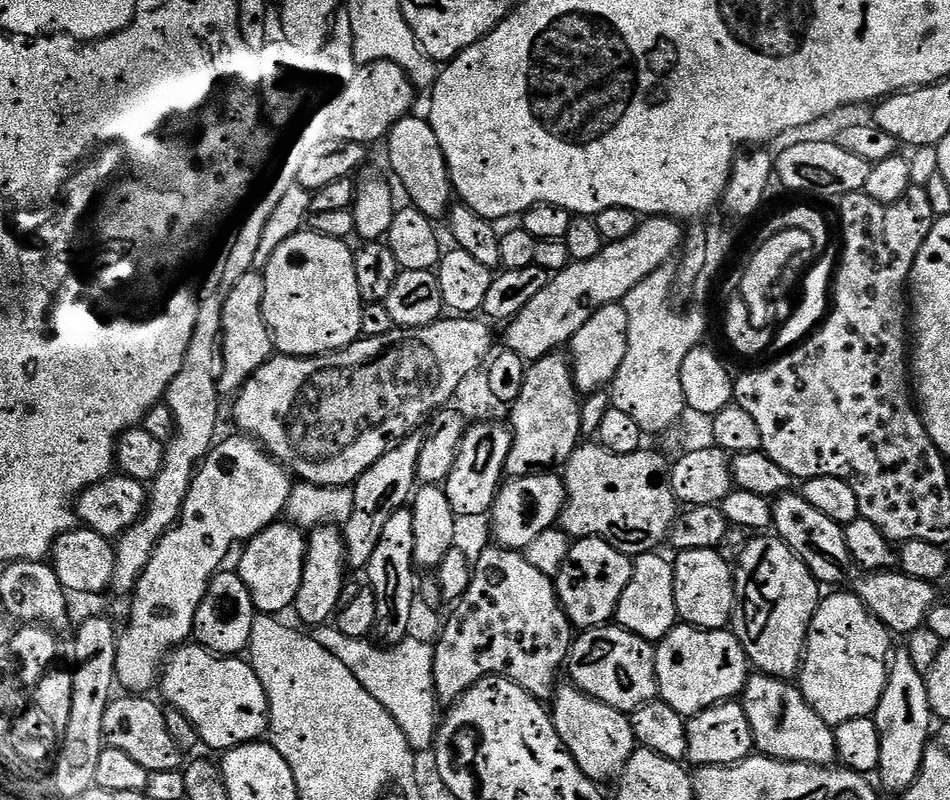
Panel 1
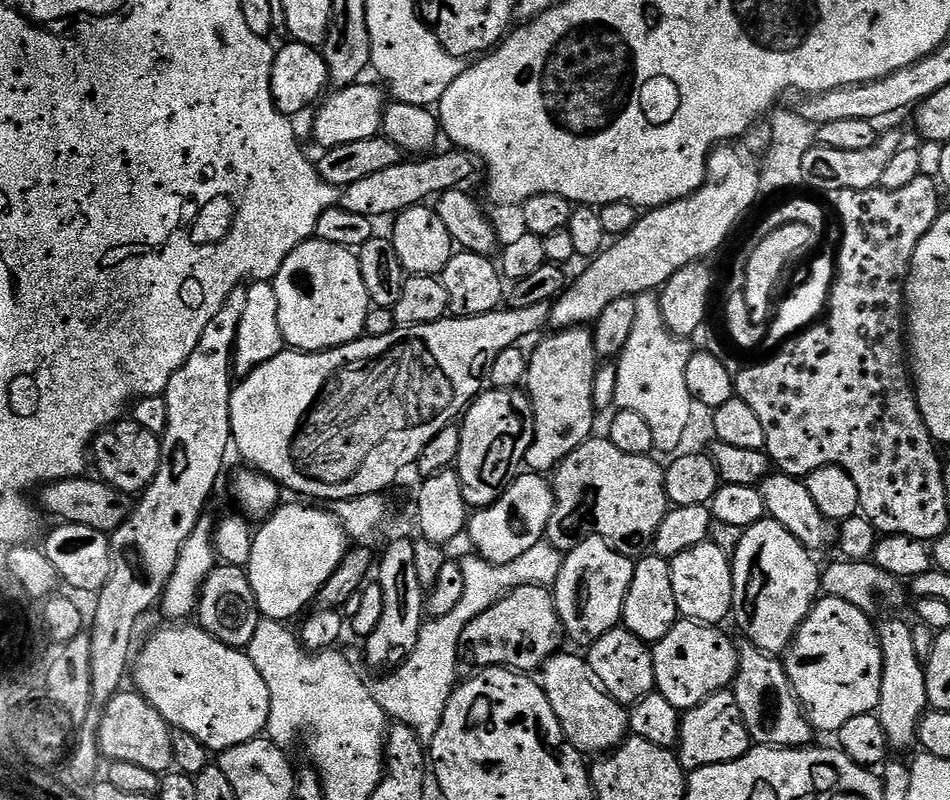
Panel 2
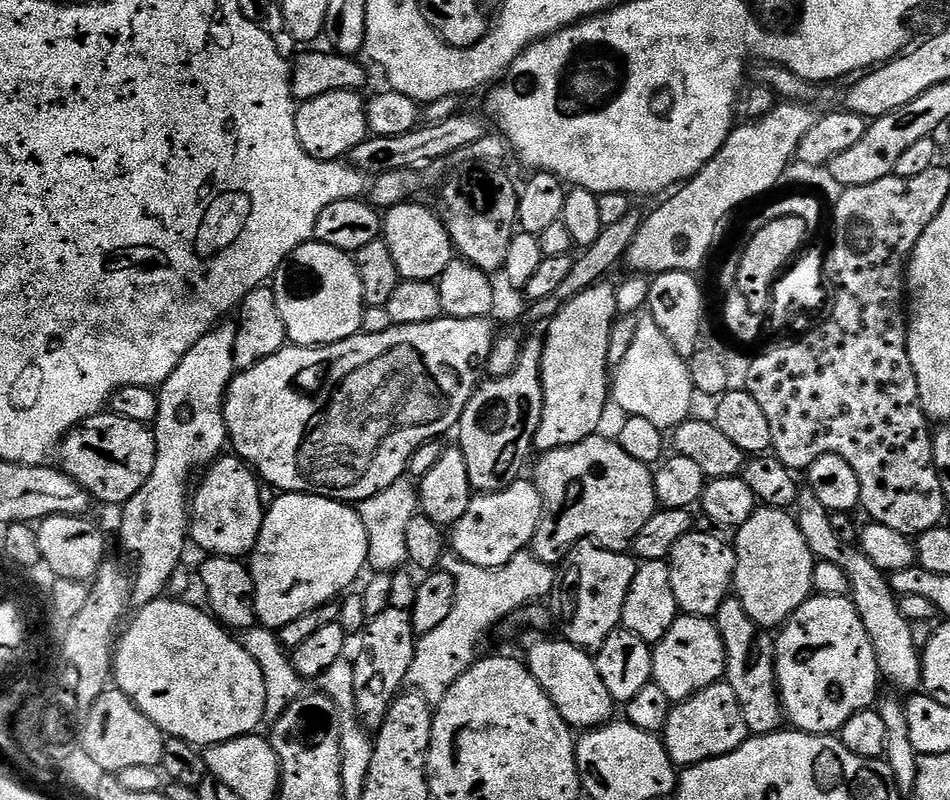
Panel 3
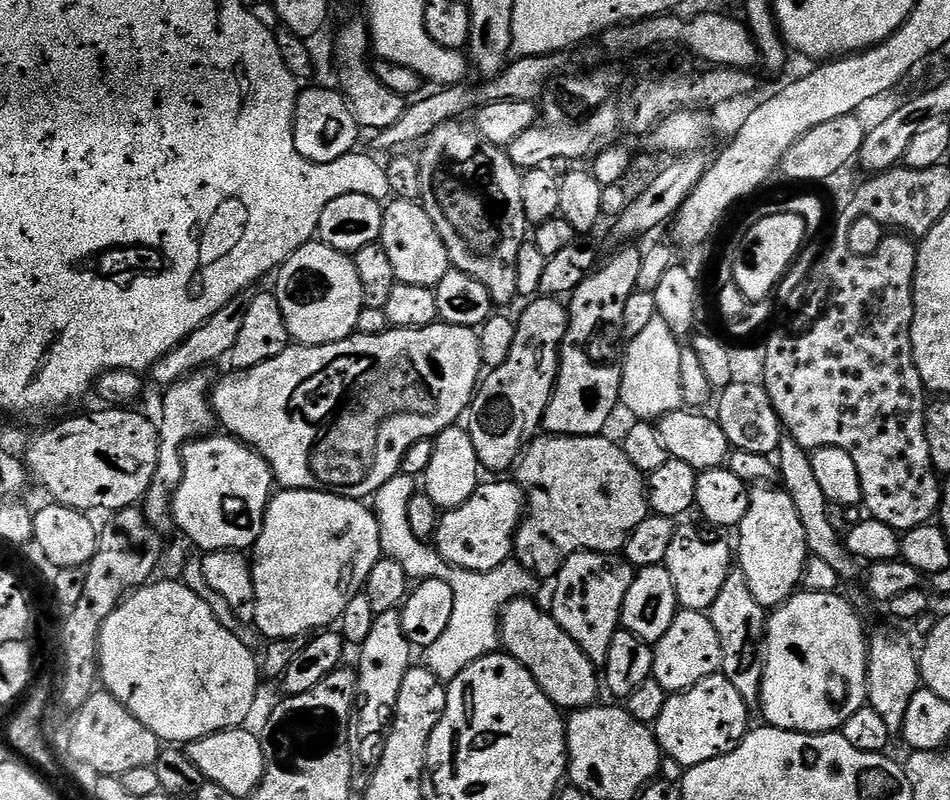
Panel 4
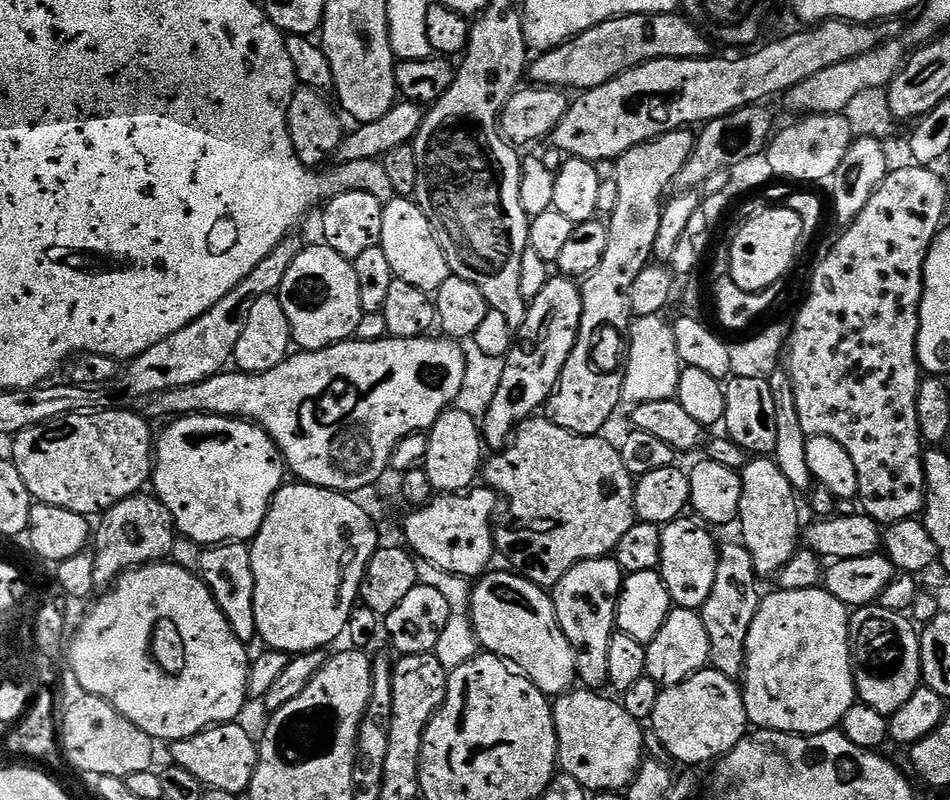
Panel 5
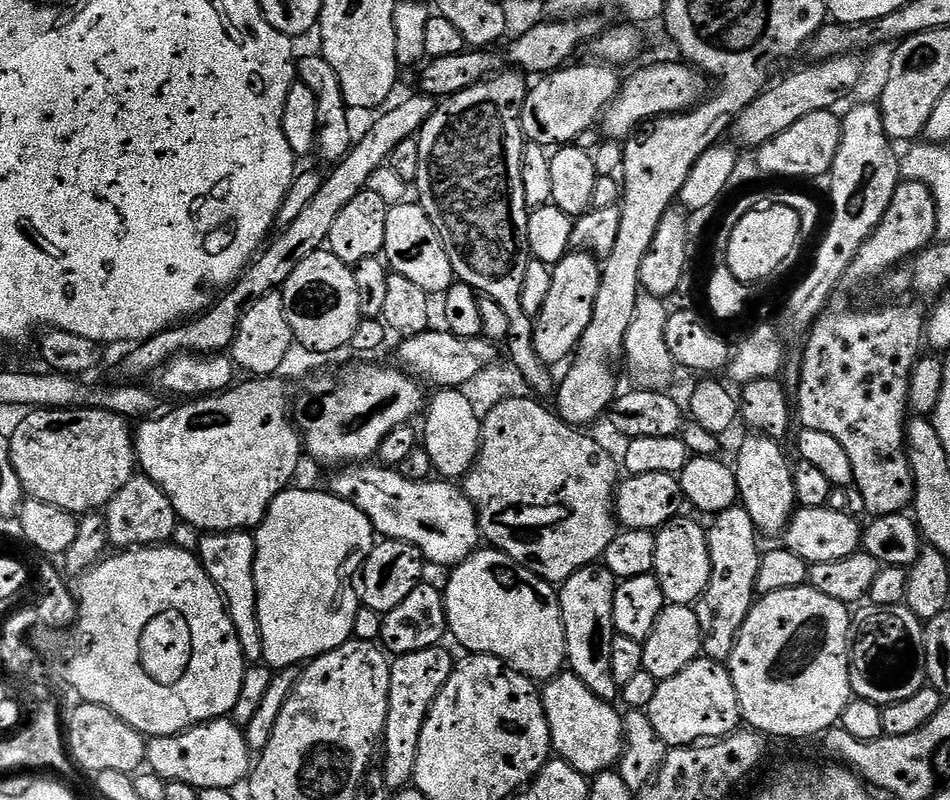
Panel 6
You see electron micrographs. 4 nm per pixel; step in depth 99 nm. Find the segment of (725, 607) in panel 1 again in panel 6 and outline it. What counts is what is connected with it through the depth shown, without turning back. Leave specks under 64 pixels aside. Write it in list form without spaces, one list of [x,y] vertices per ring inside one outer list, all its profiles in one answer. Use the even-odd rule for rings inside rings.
[[[677,518],[663,524],[656,532],[656,567],[654,575],[662,586],[662,594],[668,604],[695,605],[706,590],[712,577],[710,550],[705,525],[696,520]]]

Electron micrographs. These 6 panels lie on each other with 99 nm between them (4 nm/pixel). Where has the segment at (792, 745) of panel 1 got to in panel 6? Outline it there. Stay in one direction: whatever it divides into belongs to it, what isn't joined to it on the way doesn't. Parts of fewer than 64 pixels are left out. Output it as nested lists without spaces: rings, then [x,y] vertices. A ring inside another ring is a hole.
[[[742,506],[717,512],[711,520],[712,525],[709,523],[706,531],[712,577],[694,607],[698,614],[698,626],[702,626],[703,655],[707,659],[724,662],[734,650],[738,634],[757,599],[756,579],[762,547],[756,541],[758,533],[754,522]]]

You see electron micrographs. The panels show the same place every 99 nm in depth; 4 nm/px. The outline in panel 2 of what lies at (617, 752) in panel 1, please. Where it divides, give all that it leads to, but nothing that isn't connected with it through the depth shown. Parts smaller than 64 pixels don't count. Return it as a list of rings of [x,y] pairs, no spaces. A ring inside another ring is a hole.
[[[564,650],[550,657],[539,673],[538,683],[543,688],[554,714],[558,714],[558,722],[566,738],[579,752],[608,754],[624,743],[629,735],[628,708],[600,687],[583,655],[571,656],[568,650]]]

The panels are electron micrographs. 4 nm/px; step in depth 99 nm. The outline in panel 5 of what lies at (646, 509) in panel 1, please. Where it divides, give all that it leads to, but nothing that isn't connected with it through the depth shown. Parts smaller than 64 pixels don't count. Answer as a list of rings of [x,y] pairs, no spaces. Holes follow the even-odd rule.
[[[529,418],[525,420],[524,423],[516,429],[507,447],[487,457],[486,463],[482,468],[482,480],[493,492],[499,494],[503,499],[504,496],[508,499],[508,509],[505,510],[504,517],[502,517],[502,512],[494,528],[495,551],[499,553],[499,555],[501,552],[501,554],[513,564],[509,565],[511,565],[519,575],[524,576],[530,582],[534,582],[540,588],[549,590],[555,588],[557,582],[559,582],[571,568],[578,566],[578,562],[597,560],[603,556],[611,557],[613,553],[615,553],[618,542],[622,542],[622,538],[626,535],[626,530],[630,530],[630,526],[638,523],[636,519],[636,507],[634,506],[636,486],[630,470],[626,470],[626,462],[622,462],[620,450],[604,442],[600,435],[579,436],[570,430],[562,430],[562,426],[554,426],[554,422],[550,422],[546,418]]]

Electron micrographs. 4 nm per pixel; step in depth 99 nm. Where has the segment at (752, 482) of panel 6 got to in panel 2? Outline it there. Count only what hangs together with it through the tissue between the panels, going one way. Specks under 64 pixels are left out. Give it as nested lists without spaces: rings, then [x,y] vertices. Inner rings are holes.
[[[765,518],[754,526],[743,529],[739,533],[740,541],[736,544],[736,553],[731,553],[732,577],[734,578],[734,598],[732,599],[732,616],[740,627],[743,639],[752,644],[758,650],[773,654],[787,653],[792,645],[792,639],[802,622],[812,612],[820,590],[821,565],[816,565],[817,557],[809,552],[786,526],[782,526],[777,520]]]

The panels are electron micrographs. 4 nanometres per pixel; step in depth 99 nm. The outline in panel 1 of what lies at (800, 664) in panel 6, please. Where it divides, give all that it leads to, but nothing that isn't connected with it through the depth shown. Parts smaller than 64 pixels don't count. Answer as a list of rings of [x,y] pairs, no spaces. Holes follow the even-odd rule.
[[[836,590],[833,596],[825,595],[816,607],[812,625],[808,628],[808,647],[798,673],[798,687],[804,701],[830,725],[850,722],[850,718],[872,716],[886,690],[890,653],[893,651],[888,628],[851,591]]]

